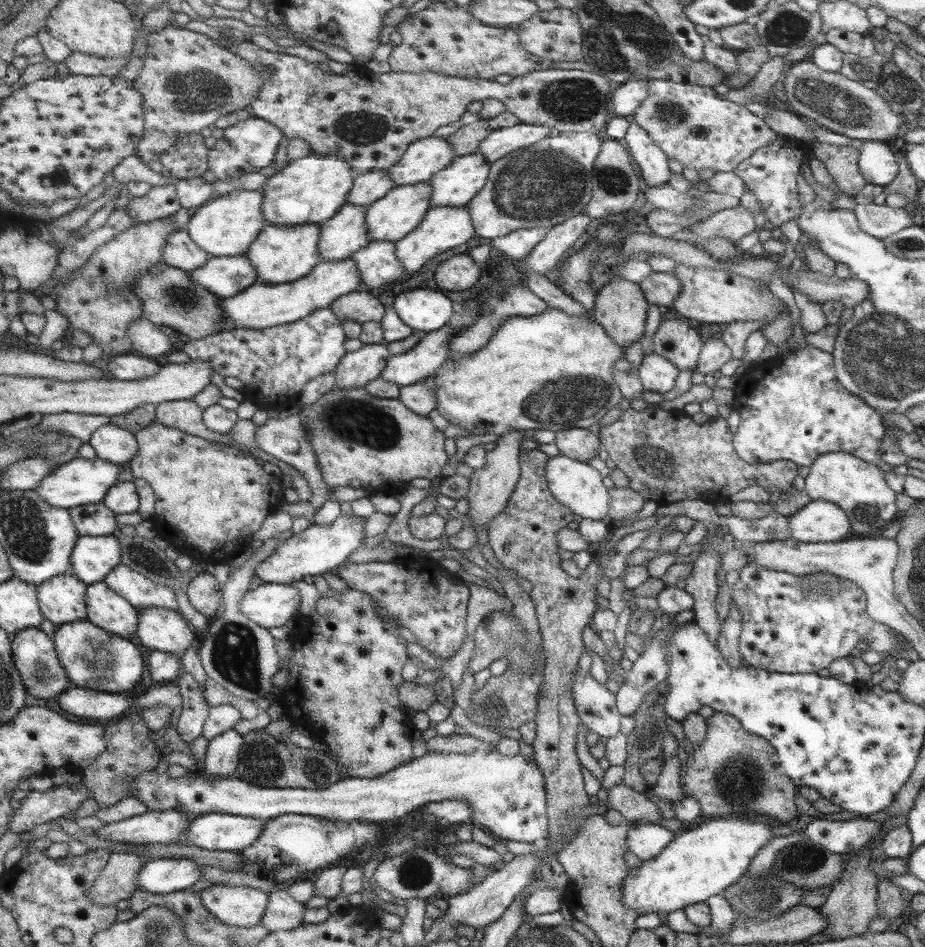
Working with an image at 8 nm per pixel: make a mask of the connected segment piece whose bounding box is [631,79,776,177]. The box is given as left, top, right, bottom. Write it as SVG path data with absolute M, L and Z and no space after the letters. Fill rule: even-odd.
M668 79L648 81L648 98L635 110L631 120L647 130L668 158L676 158L683 166L692 164L703 177L716 171L735 171L755 150L775 140L776 132L763 119L739 103L721 99L712 87Z

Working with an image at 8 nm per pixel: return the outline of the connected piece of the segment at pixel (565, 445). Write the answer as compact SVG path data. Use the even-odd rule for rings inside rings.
M580 427L559 430L555 437L555 444L561 455L584 463L599 457L600 442L599 435Z

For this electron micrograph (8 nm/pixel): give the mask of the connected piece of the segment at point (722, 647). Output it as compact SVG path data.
M732 600L730 610L722 622L722 630L717 638L719 650L734 670L744 667L739 640L743 629L743 620L737 604Z

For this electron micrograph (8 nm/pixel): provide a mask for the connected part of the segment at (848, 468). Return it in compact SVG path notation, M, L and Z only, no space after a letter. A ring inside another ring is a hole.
M832 452L816 458L805 478L805 491L812 501L834 502L846 511L851 521L852 536L870 536L870 532L886 529L898 518L898 495L884 476L884 470L866 463L855 455Z

